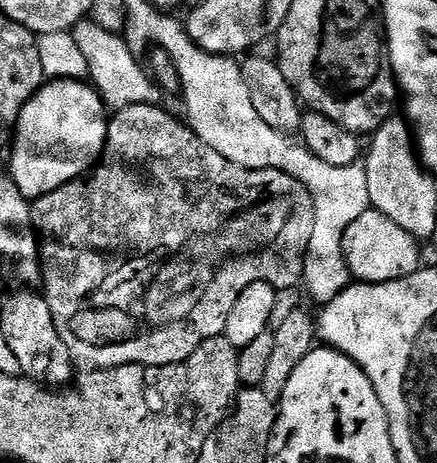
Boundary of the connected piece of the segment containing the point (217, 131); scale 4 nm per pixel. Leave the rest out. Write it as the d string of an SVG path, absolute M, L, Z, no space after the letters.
M204 52L203 56L186 57L179 69L180 91L184 95L183 118L203 143L222 153L226 161L248 171L286 173L297 179L310 196L312 236L304 259L302 255L302 283L308 286L308 295L317 305L334 301L338 293L350 286L344 260L344 234L371 206L365 168L359 162L341 167L326 165L326 161L318 161L295 138L266 125L249 99L240 73L241 64L233 56Z

